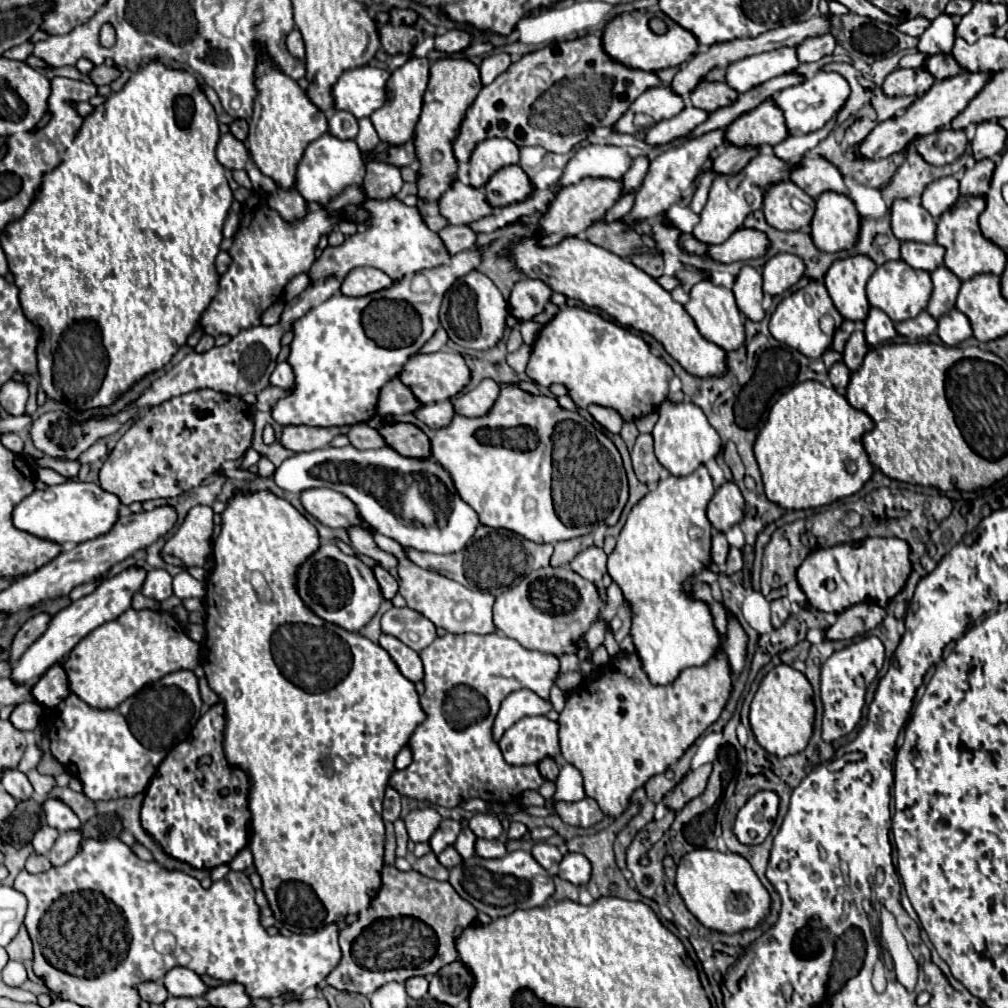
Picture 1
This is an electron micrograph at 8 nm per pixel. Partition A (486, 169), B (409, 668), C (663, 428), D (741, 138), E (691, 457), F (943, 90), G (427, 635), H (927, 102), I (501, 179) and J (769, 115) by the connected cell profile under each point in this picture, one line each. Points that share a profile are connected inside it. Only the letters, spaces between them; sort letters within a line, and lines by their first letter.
A
B
C E
D J
F H
G
I

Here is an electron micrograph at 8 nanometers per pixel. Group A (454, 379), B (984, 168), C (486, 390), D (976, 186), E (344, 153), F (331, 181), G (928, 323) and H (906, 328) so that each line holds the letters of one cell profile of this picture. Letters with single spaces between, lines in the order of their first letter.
A
B D
C
E F
G H

